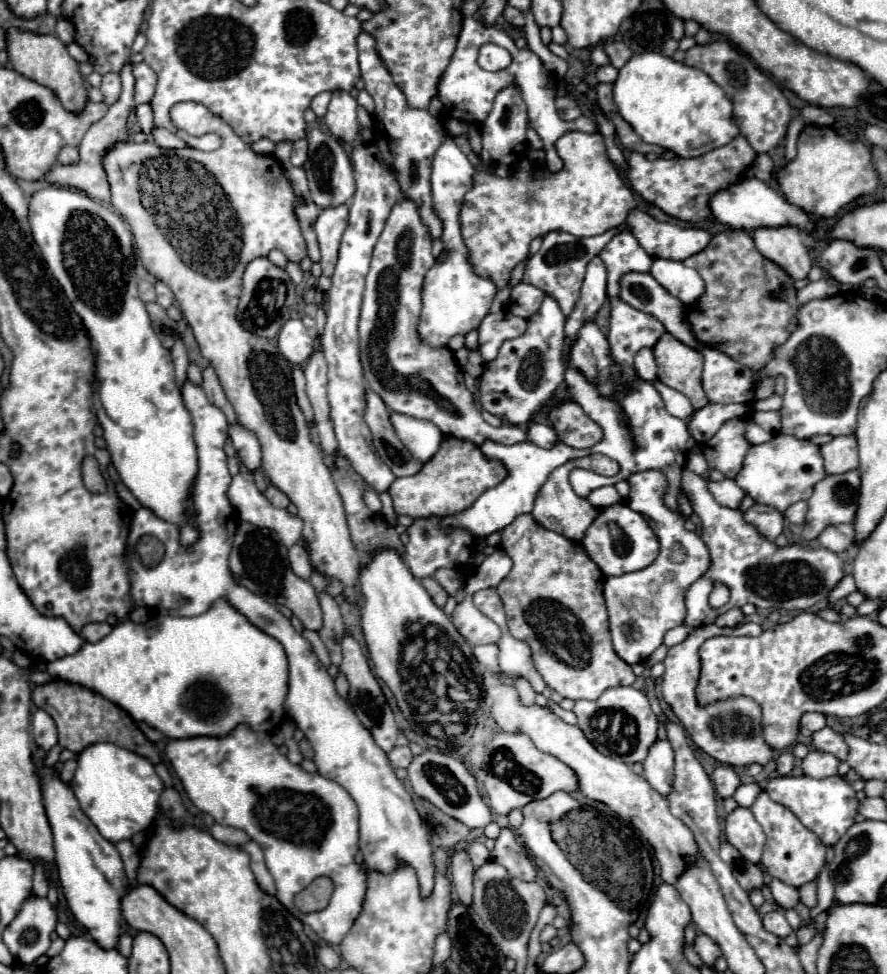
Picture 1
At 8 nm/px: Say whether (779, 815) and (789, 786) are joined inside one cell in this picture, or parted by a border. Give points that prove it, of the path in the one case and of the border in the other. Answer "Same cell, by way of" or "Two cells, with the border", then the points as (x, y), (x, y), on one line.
Two cells, with the border (763, 790), (770, 796), (772, 801), (788, 807), (800, 819), (802, 825), (818, 835), (822, 843), (827, 846)

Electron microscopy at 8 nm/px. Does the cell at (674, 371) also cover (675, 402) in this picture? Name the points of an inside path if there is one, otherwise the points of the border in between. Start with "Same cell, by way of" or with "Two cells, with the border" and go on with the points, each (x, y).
Two cells, with the border (658, 380), (662, 381), (664, 385), (668, 385), (668, 387), (686, 395), (695, 410)

